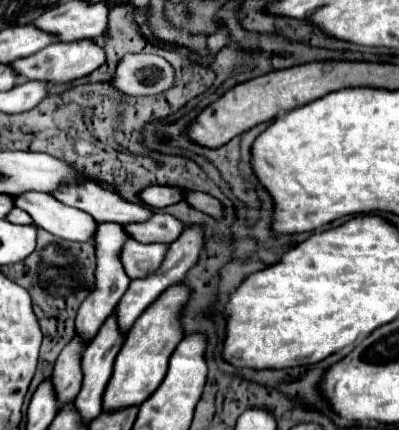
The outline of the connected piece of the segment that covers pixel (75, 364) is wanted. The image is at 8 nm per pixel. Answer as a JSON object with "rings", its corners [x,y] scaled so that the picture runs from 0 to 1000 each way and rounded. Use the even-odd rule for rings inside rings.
{"rings":[[[188,784],[158,807],[158,816],[148,821],[143,840],[138,840],[138,858],[133,858],[133,895],[138,895],[138,914],[148,928],[148,942],[178,937],[198,905],[203,905],[203,886],[208,886],[208,863],[203,863],[203,821],[218,807],[213,793],[203,793],[203,784]]]}

